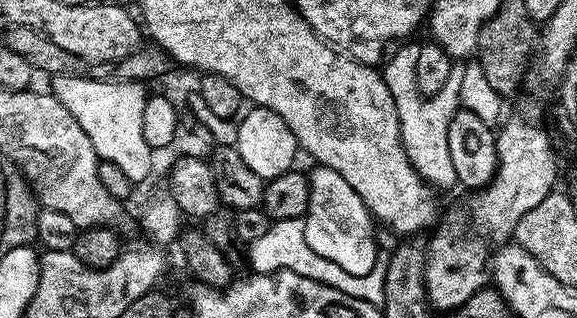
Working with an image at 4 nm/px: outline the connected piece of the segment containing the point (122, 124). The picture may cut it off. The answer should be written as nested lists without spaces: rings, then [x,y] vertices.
[[[84,74],[52,77],[52,95],[56,96],[70,114],[83,126],[91,146],[95,146],[98,157],[107,162],[115,162],[127,178],[141,182],[149,176],[153,168],[154,149],[147,146],[143,138],[143,106],[147,99],[140,83],[131,80],[88,80]]]

